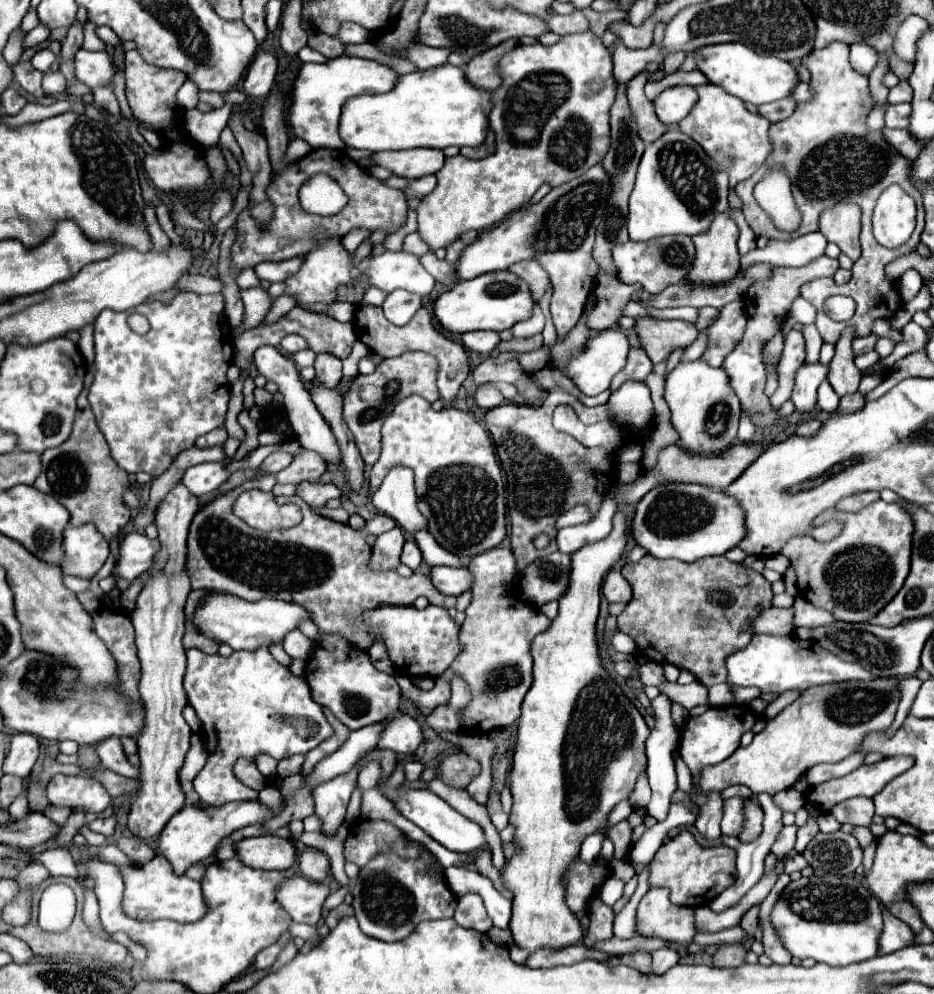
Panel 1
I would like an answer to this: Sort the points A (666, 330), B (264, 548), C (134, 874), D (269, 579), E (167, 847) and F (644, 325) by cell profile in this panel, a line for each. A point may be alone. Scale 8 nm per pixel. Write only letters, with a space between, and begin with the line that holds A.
A F
B D
C
E

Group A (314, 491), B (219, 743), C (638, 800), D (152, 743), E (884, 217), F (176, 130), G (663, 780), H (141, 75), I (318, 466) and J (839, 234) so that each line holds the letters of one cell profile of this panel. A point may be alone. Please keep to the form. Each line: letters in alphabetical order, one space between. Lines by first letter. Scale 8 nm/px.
A
B
C
D
E
F H
G
I
J

